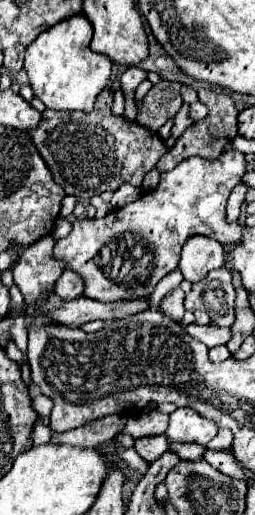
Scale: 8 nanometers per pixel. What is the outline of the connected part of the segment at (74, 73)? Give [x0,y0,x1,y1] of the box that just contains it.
[24,16,112,112]

